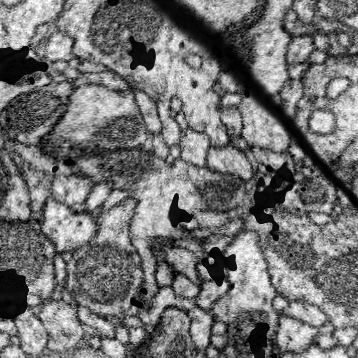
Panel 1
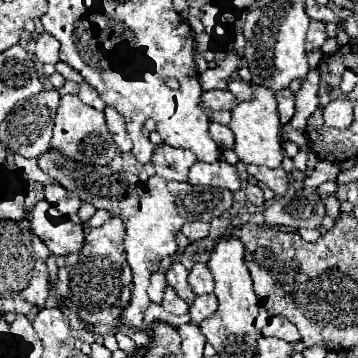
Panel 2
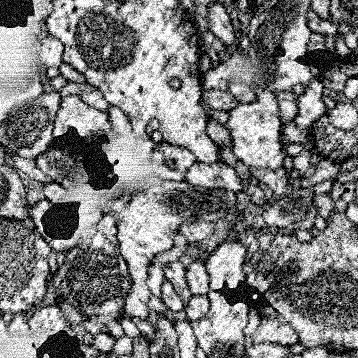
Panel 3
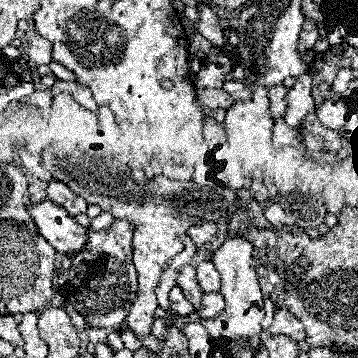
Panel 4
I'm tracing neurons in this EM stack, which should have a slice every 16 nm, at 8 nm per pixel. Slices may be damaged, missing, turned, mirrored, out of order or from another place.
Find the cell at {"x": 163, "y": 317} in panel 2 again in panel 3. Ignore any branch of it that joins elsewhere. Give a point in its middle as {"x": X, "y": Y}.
{"x": 156, "y": 305}

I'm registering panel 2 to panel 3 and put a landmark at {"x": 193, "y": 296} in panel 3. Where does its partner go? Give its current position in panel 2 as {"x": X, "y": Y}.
{"x": 198, "y": 295}

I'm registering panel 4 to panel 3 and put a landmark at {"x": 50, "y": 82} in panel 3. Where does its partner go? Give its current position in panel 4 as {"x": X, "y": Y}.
{"x": 42, "y": 80}

